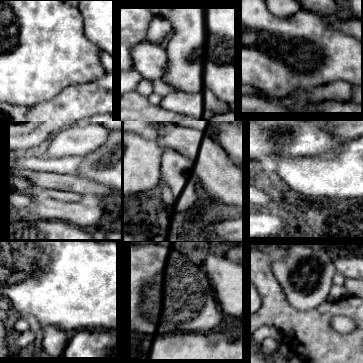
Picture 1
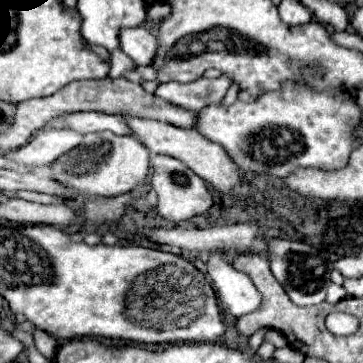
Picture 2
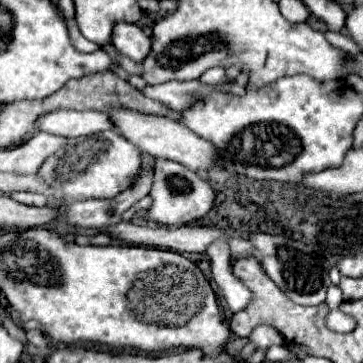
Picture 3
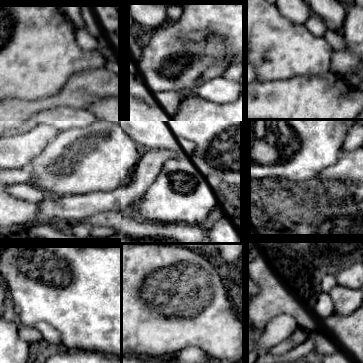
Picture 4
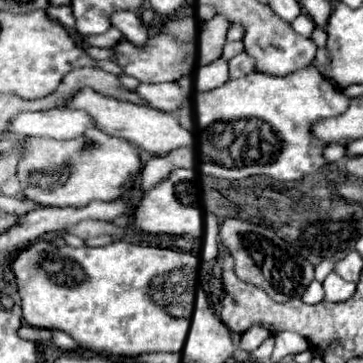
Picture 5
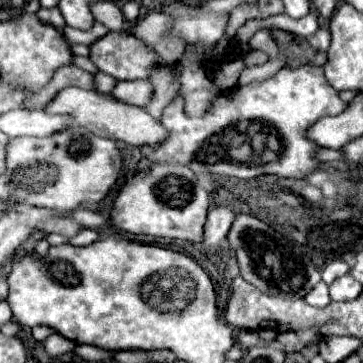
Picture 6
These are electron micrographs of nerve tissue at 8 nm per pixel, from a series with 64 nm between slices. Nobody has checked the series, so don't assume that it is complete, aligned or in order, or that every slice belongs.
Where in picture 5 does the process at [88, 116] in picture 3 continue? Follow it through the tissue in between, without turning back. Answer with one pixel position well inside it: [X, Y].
[61, 124]

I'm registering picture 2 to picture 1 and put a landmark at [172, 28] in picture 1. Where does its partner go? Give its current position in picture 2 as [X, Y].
[167, 16]

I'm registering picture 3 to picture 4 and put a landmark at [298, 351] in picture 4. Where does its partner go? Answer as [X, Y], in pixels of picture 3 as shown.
[278, 359]

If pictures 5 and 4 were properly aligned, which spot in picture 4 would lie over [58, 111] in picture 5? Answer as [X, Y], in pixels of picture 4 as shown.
[57, 111]

